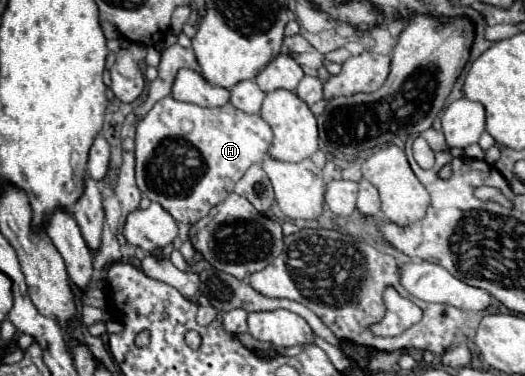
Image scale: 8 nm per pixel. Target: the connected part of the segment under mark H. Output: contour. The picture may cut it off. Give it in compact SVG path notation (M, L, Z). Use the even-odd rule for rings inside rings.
M168 95L160 99L136 127L136 185L176 221L194 225L232 193L246 169L266 157L270 145L272 129L260 115L240 113L240 109L230 103L210 109L182 103ZM188 143L202 153L206 169L188 169L188 163L184 163L184 145L188 147Z

